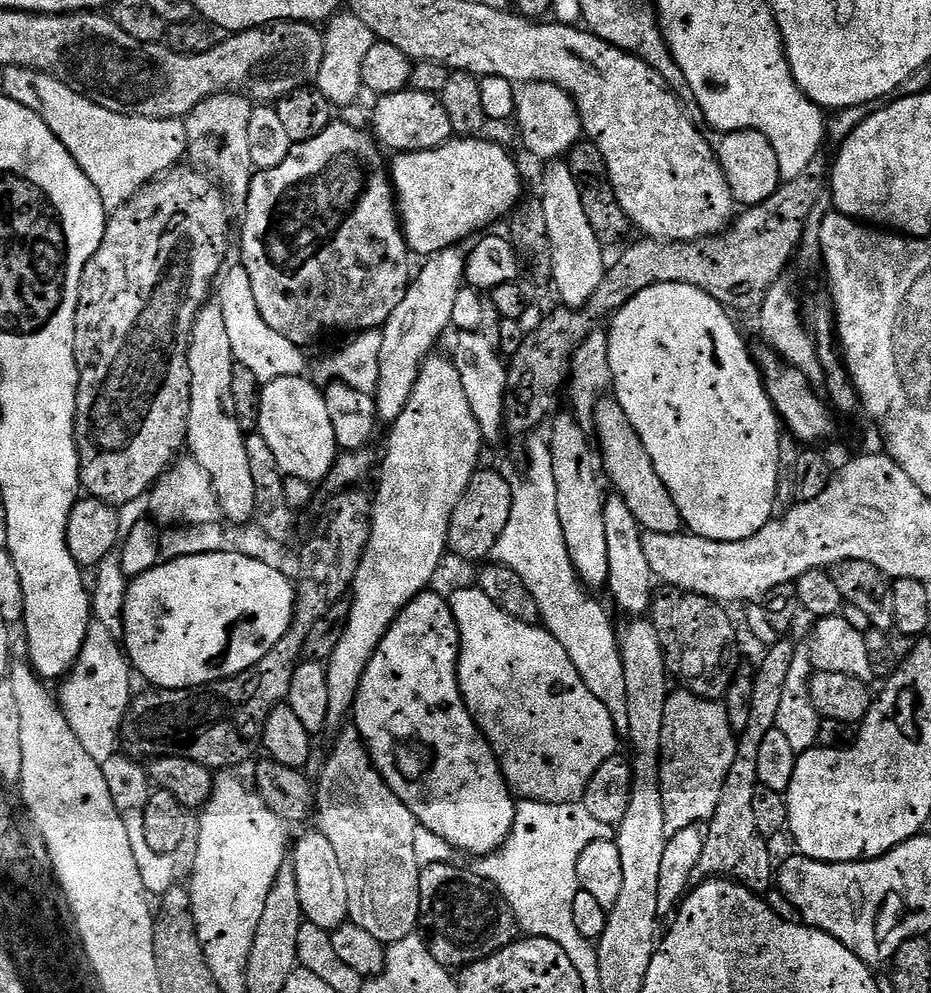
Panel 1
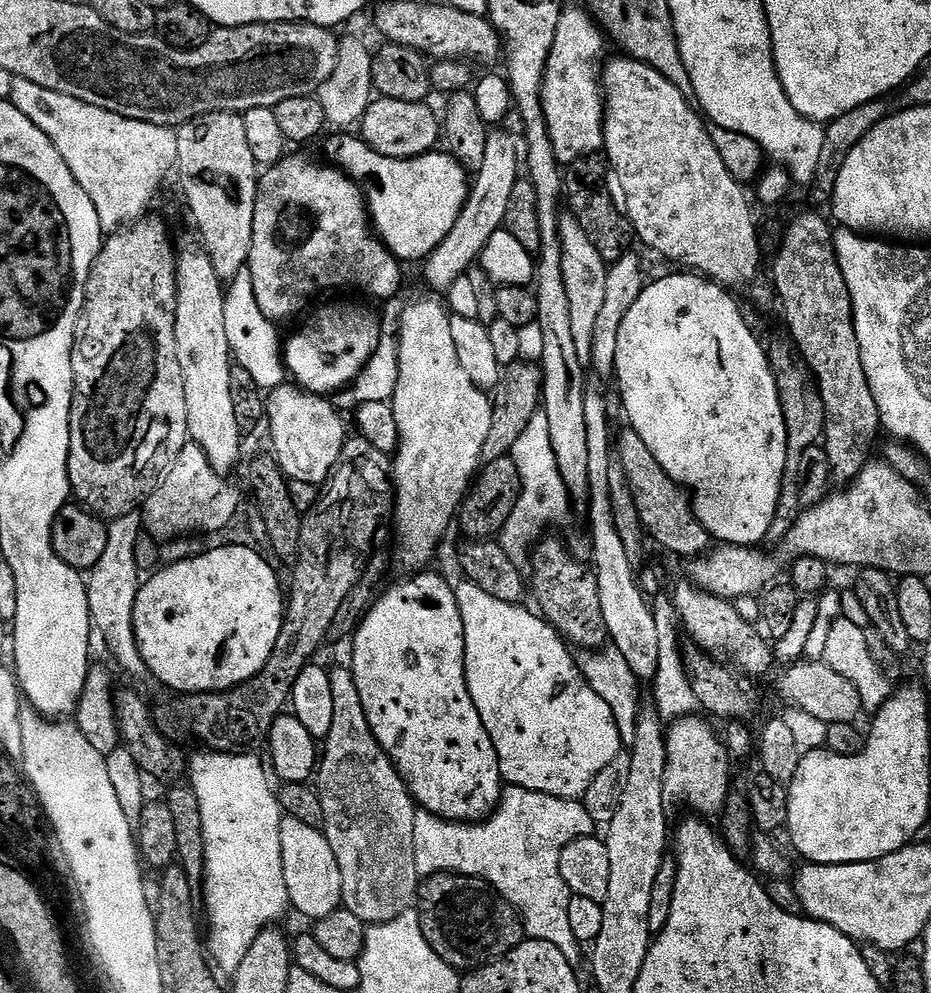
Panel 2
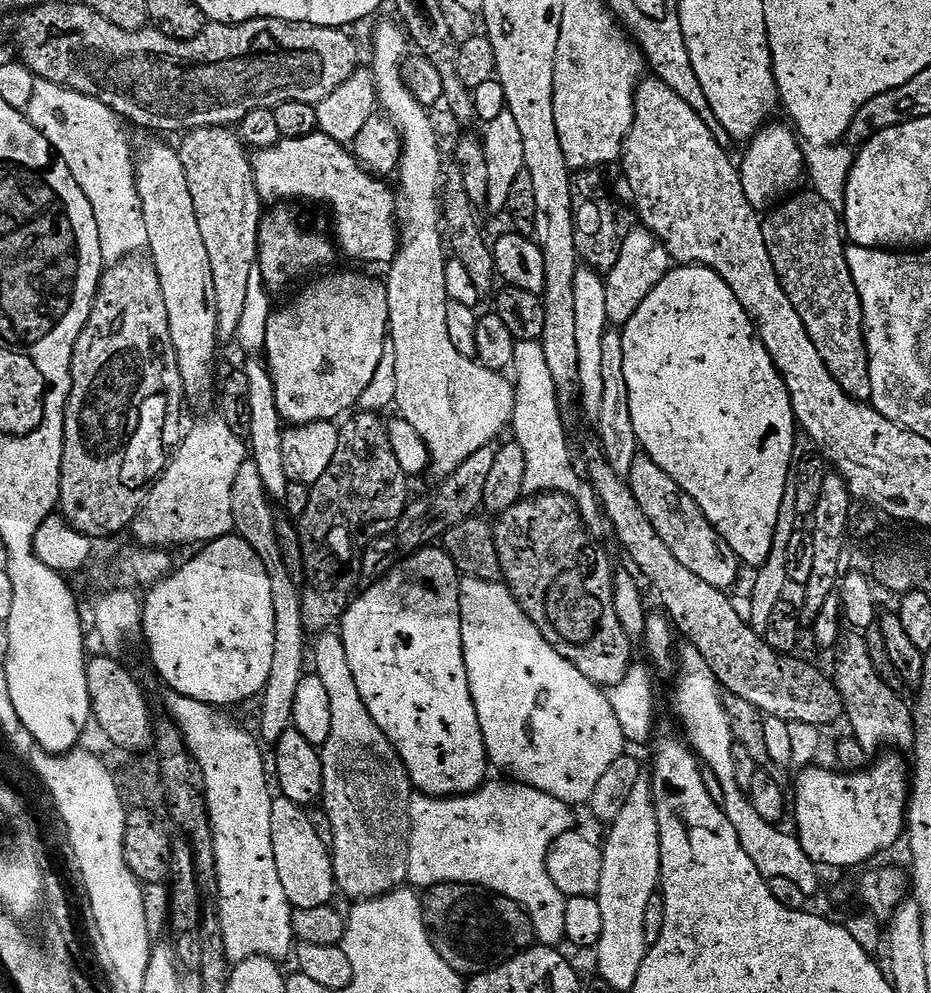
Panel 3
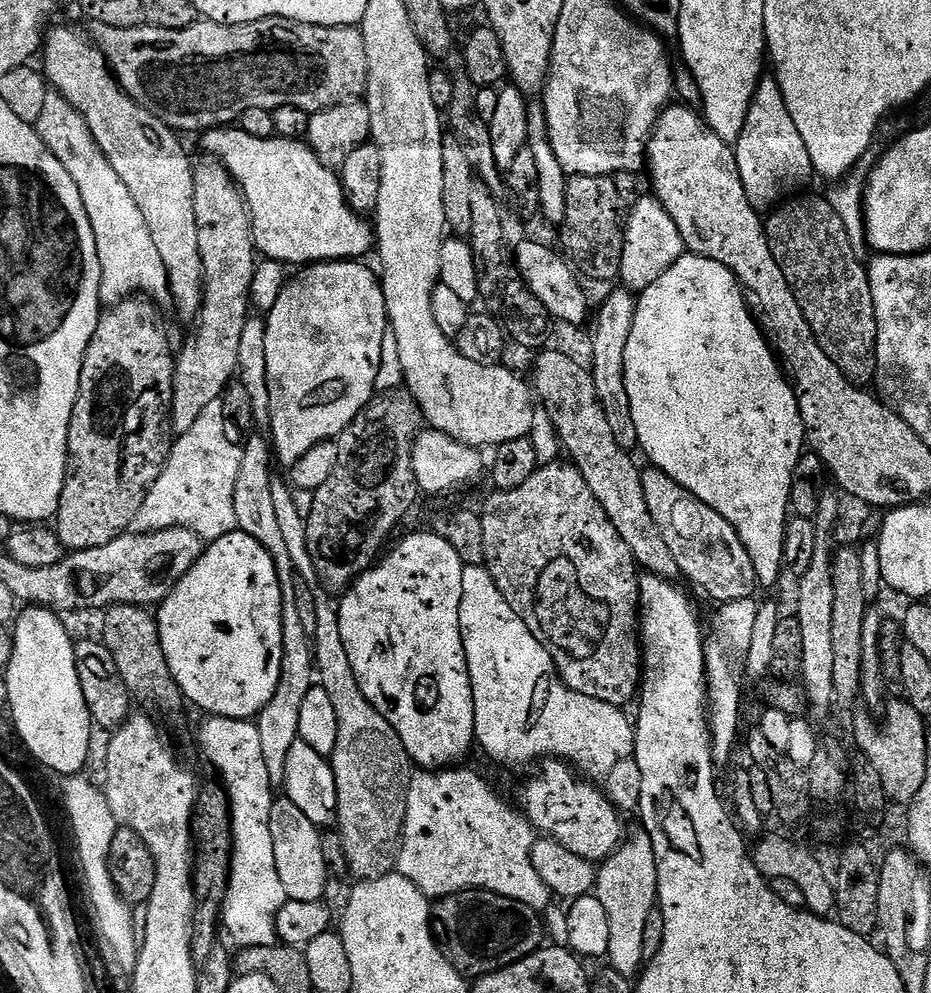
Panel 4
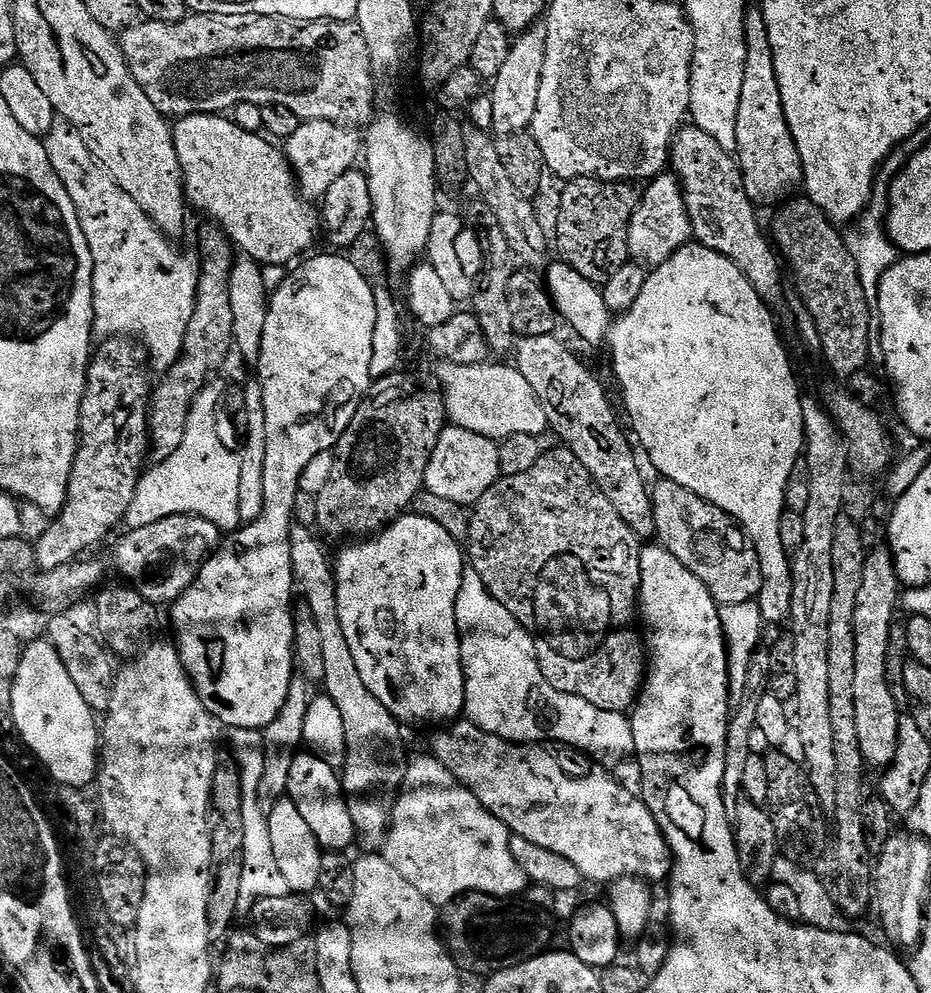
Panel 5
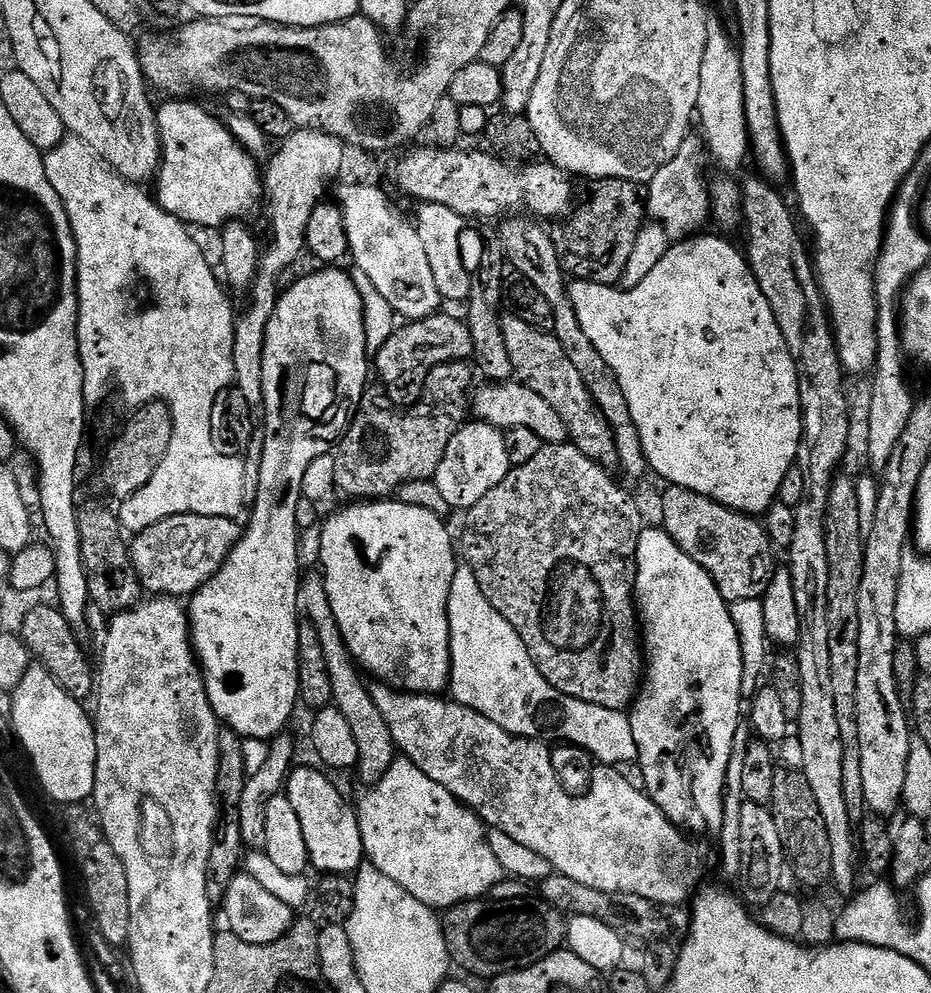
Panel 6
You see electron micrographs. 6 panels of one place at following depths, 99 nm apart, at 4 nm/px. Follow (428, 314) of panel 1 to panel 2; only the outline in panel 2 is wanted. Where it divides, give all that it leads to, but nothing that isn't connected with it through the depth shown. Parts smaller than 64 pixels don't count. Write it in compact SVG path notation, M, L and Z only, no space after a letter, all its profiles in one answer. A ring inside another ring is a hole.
M504 130L489 131L486 158L482 158L482 166L475 171L464 210L454 230L428 255L423 265L429 282L441 290L447 290L454 282L458 282L458 278L479 261L491 236L504 228L506 210L510 207L510 193L522 176L522 148L521 145L520 148L516 145L516 140L510 133L500 131Z

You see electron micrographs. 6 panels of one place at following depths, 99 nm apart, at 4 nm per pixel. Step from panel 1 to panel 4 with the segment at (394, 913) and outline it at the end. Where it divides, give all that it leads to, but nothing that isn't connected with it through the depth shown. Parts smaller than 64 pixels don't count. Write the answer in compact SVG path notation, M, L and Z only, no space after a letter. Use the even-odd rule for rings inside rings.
M320 590L316 592L317 598L317 614L318 628L314 635L314 651L316 654L316 676L318 677L319 687L326 690L326 694L330 694L330 702L334 706L334 711L338 713L338 743L334 746L334 754L330 757L332 769L334 770L334 782L338 790L338 806L336 807L336 823L335 827L342 838L345 847L346 862L348 863L348 871L352 876L356 875L357 881L378 879L380 876L387 876L396 867L396 860L400 857L400 849L404 842L404 823L406 822L406 806L408 805L408 787L414 775L414 765L410 754L406 754L406 746L402 746L402 738L394 730L394 726L390 726L390 722L386 722L386 718L382 718L382 714L378 714L378 710L374 710L374 706L370 706L370 702L366 698L366 694L362 694L362 686L358 686L358 678L354 678L354 669L350 666L350 658L346 655L346 645L342 642L342 630L340 629L340 610L338 600L331 591Z

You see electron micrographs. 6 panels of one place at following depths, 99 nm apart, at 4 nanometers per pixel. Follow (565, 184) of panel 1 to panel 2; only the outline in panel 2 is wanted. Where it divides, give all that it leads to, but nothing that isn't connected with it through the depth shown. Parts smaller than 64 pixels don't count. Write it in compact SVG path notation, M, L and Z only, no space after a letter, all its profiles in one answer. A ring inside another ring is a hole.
M572 214L565 215L560 221L560 245L562 246L562 272L566 278L566 294L570 297L570 323L574 333L574 342L578 345L578 358L585 366L592 363L594 330L598 323L598 314L606 299L606 278L609 261L594 250L594 242L586 234L579 221Z

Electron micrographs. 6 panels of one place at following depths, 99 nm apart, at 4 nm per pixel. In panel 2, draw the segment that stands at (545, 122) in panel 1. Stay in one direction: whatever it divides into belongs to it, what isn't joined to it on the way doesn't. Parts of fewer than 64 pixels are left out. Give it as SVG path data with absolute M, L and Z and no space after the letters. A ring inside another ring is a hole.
M565 7L560 16L540 95L550 142L556 159L564 166L570 166L583 156L597 155L605 139L606 96L601 81L600 84L596 81L596 63L604 52L606 36L591 11L581 8Z

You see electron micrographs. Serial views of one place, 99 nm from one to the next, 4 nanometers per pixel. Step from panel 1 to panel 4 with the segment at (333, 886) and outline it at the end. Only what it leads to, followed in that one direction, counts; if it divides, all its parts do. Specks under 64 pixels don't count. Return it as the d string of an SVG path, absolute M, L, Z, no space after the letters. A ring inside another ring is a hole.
M287 798L273 799L268 829L270 838L274 838L274 862L278 862L278 878L282 878L288 899L298 902L324 900L330 875L322 856L321 829Z

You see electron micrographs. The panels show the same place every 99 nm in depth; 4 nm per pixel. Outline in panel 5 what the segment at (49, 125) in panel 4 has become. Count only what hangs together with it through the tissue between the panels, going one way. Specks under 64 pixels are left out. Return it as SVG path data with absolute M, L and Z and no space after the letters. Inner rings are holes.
M56 123L43 141L50 166L54 166L58 178L62 178L62 186L66 186L66 194L70 194L70 202L78 210L78 222L82 222L82 234L86 234L90 246L94 262L93 333L100 338L135 338L143 343L151 367L160 374L167 372L184 349L198 294L198 290L172 290L172 284L198 288L197 261L180 260L172 249L173 241L158 231L142 206L97 164L71 124Z

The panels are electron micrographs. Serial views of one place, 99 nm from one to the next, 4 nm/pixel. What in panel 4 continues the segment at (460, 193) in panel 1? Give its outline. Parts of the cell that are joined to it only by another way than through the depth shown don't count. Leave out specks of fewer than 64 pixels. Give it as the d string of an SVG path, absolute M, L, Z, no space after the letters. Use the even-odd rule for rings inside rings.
M239 126L210 128L203 133L204 148L209 157L218 158L232 179L240 185L240 193L252 220L252 243L261 257L277 260L284 266L300 264L311 266L329 260L355 260L364 258L374 248L374 228L363 215L348 205L340 177L329 165L323 164L303 139L282 140L276 136L254 138Z

